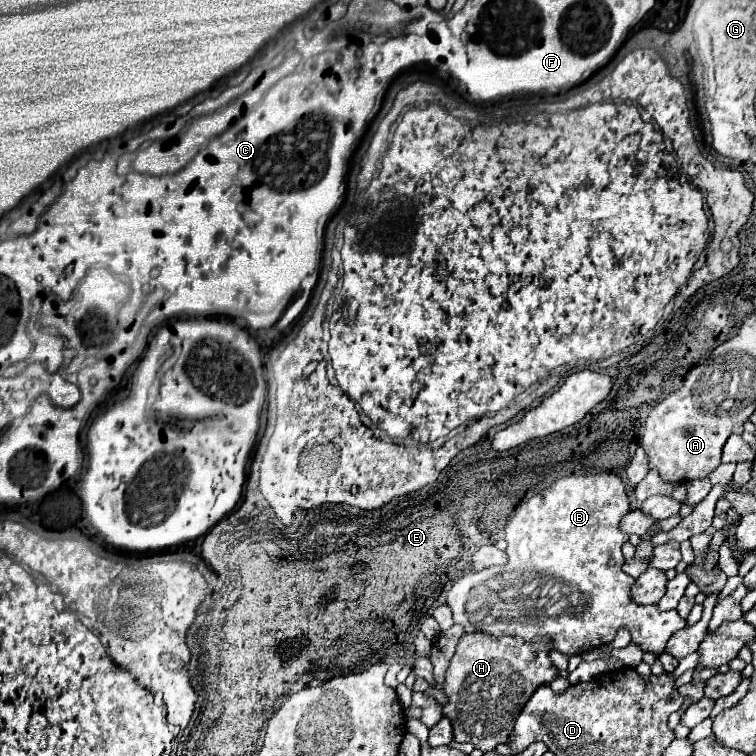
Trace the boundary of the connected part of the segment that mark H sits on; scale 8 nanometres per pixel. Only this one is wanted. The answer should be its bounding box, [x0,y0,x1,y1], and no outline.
[444,633,558,751]

